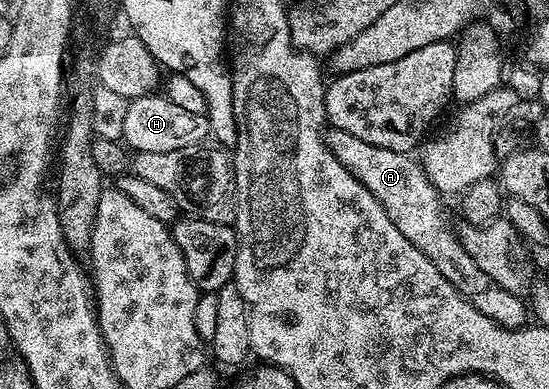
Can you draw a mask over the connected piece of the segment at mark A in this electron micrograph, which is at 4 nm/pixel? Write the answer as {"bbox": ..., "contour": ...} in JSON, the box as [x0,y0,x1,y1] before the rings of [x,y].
{"bbox":[324,128,527,330],"contour":[[[329,128],[324,135],[339,164],[343,164],[343,168],[347,168],[347,172],[351,172],[351,176],[355,176],[355,180],[359,180],[359,184],[363,184],[363,188],[367,188],[367,192],[371,192],[379,204],[383,204],[383,212],[391,216],[391,224],[395,224],[395,228],[399,228],[399,232],[403,232],[403,236],[407,236],[407,240],[411,240],[411,244],[415,244],[415,248],[419,248],[419,252],[423,252],[427,260],[439,268],[443,280],[447,280],[447,284],[451,284],[459,296],[479,308],[483,316],[491,316],[495,324],[512,330],[526,325],[527,306],[521,303],[524,302],[522,295],[507,292],[504,286],[495,284],[495,280],[491,280],[491,276],[487,276],[487,272],[483,272],[483,268],[479,268],[479,264],[467,256],[467,250],[457,238],[454,223],[449,223],[445,215],[442,193],[428,179],[416,157],[391,152],[391,148],[375,148],[375,144],[358,140],[356,136],[351,136],[351,132]]]}

